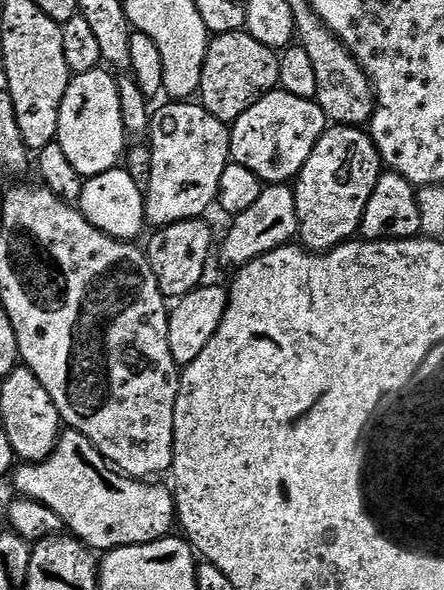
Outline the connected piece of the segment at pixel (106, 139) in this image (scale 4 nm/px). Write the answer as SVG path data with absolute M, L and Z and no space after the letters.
M110 69L90 70L72 77L61 100L55 137L69 164L77 168L84 180L114 170L120 165L119 157L127 146L129 135L123 126L117 78Z

